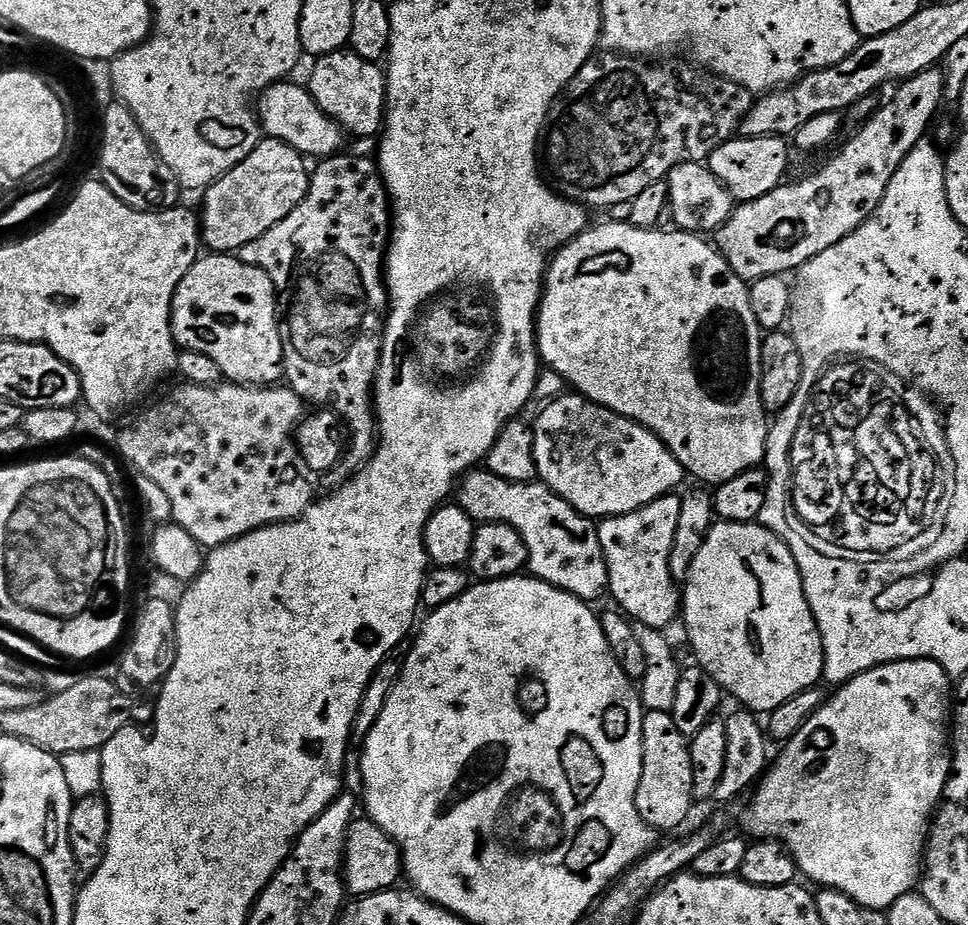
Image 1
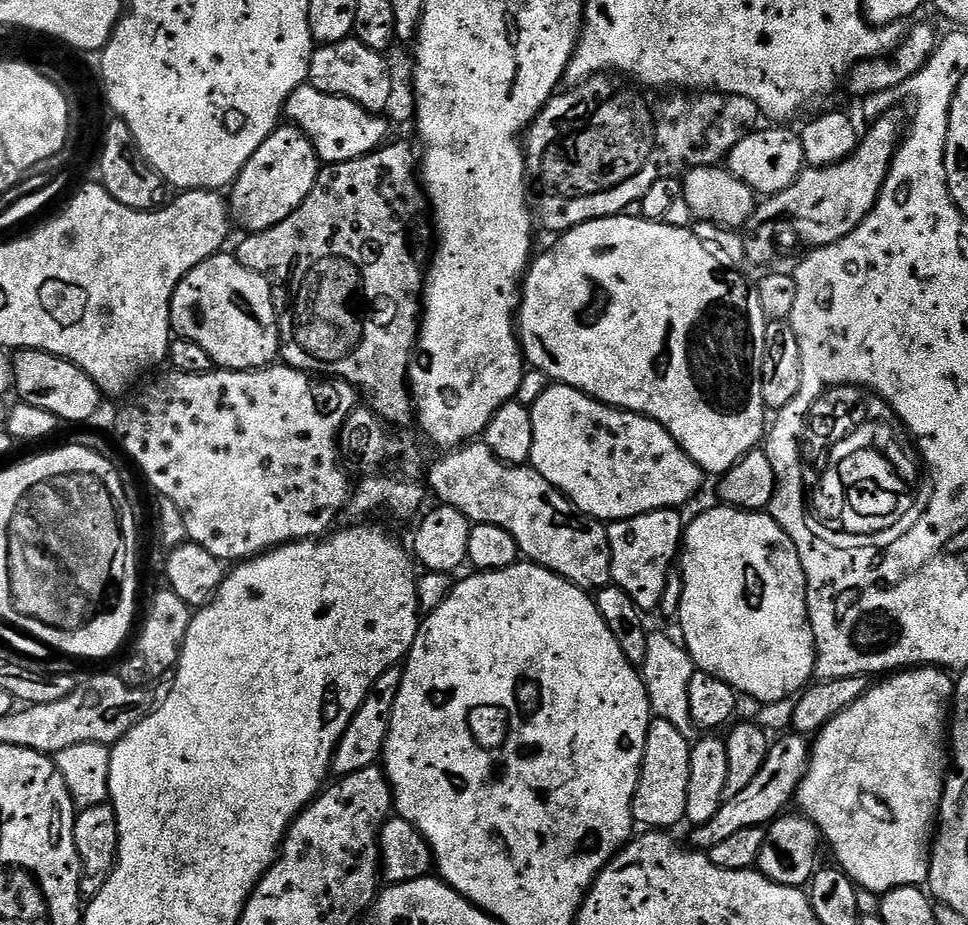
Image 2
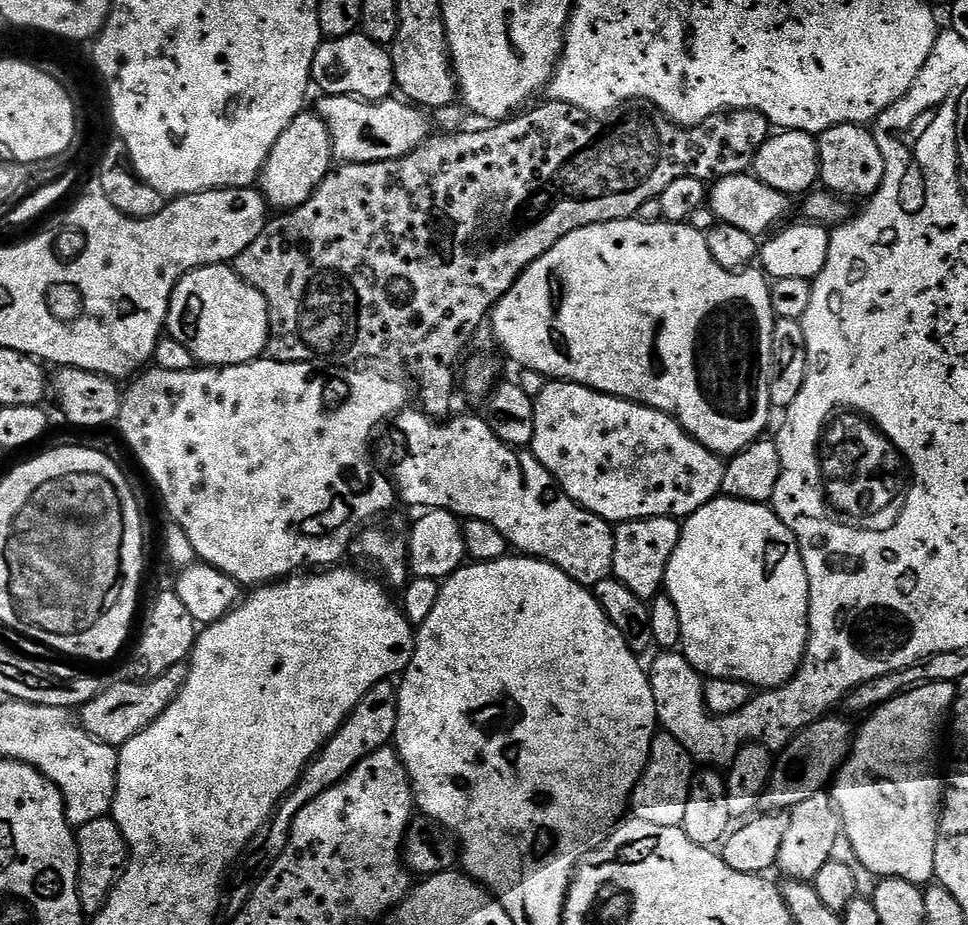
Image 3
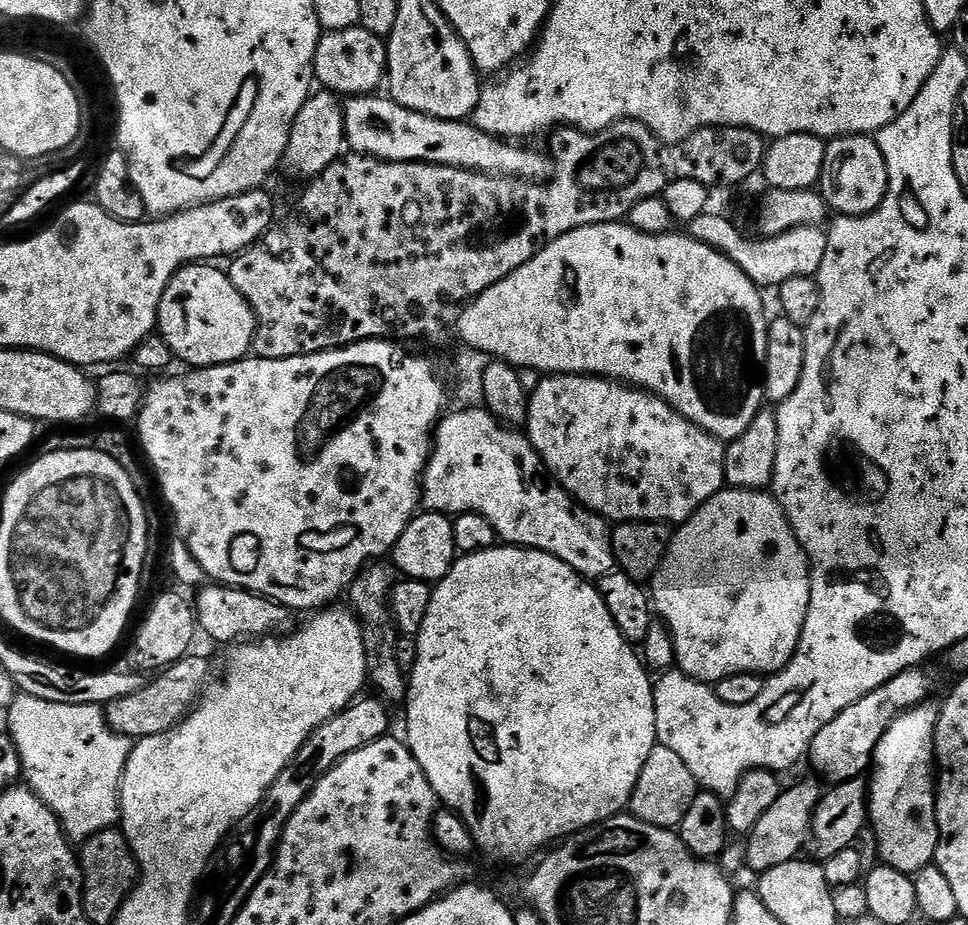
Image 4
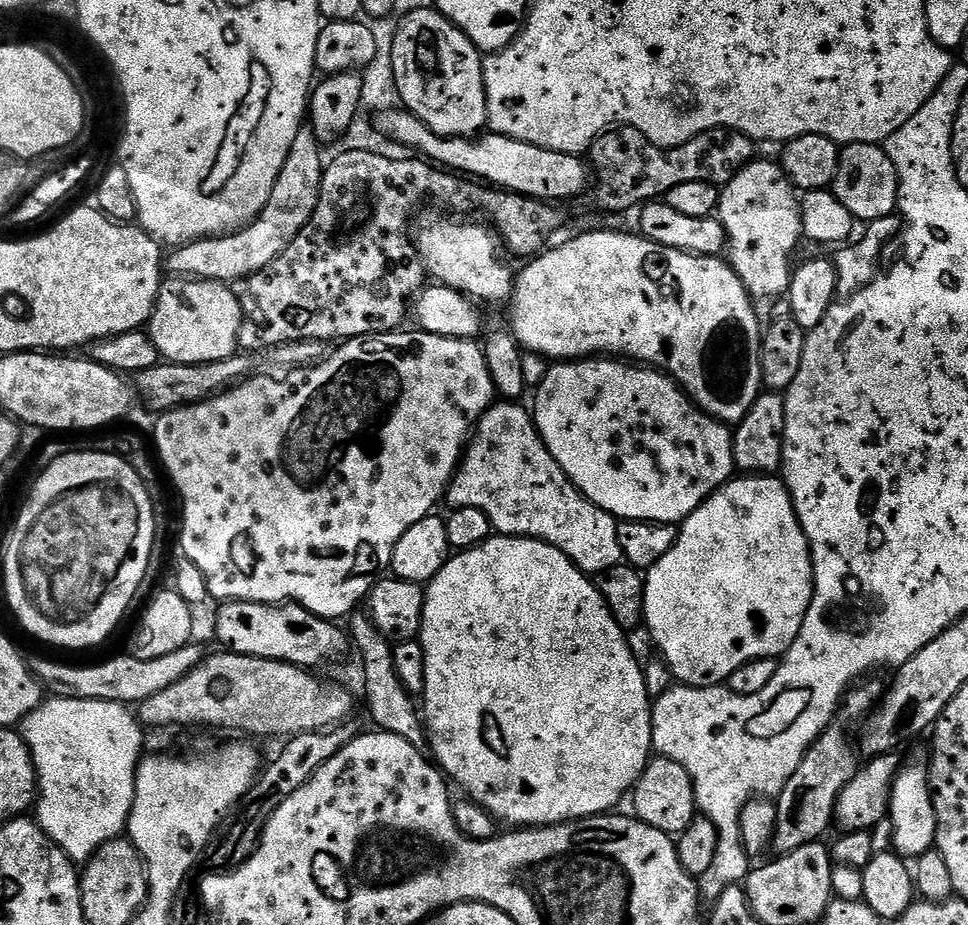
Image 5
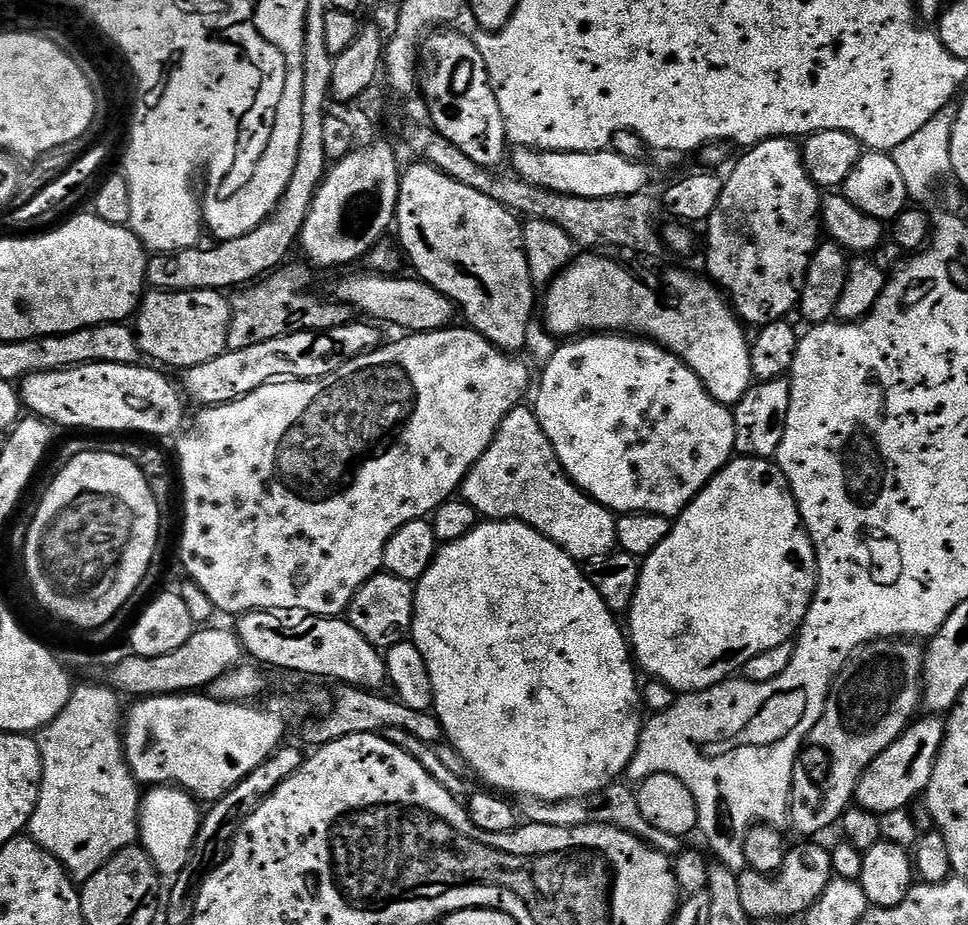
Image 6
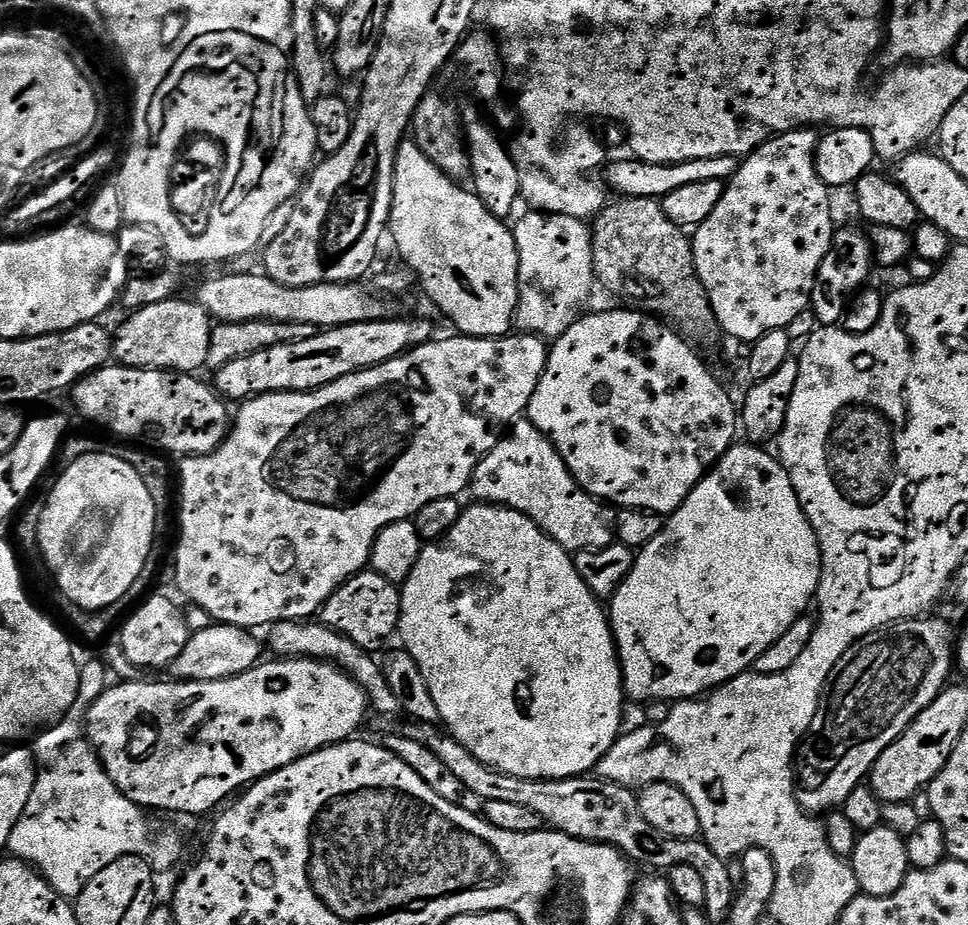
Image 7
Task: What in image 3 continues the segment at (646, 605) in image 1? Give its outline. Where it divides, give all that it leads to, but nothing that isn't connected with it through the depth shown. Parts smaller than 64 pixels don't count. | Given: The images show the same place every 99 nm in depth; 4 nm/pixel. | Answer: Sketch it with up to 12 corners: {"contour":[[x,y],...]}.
{"contour":[[679,519],[615,525],[612,576],[652,602],[680,541]]}

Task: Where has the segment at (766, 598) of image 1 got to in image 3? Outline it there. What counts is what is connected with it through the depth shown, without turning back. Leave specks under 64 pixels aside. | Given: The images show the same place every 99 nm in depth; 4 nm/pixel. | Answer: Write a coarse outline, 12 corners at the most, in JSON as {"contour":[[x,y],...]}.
{"contour":[[768,504],[683,521],[663,591],[704,678],[788,683],[810,582]]}

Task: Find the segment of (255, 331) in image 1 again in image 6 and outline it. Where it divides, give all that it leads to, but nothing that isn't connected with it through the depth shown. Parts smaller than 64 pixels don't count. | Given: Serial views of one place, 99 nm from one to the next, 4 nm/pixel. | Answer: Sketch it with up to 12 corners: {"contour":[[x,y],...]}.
{"contour":[[149,291],[136,343],[165,369],[218,358],[232,305],[223,291]]}

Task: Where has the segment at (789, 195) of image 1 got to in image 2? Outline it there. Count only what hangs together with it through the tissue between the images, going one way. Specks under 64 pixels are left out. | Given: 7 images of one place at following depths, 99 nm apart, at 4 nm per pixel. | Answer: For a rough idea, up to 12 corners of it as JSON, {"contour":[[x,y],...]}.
{"contour":[[892,108],[841,164],[805,167],[746,225],[747,259],[774,241],[809,249],[846,238],[872,212],[906,112]]}

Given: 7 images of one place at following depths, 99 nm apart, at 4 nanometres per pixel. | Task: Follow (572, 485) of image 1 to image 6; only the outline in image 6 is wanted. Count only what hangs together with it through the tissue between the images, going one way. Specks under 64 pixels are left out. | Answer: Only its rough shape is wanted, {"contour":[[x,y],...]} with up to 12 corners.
{"contour":[[632,334],[557,347],[534,411],[613,513],[675,518],[733,409]]}

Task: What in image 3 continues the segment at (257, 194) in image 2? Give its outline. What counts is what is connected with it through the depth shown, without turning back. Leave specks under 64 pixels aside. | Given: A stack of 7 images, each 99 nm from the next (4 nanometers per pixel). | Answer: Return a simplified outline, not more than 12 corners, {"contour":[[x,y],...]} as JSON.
{"contour":[[299,112],[272,141],[258,187],[297,208],[333,167],[330,130]]}

